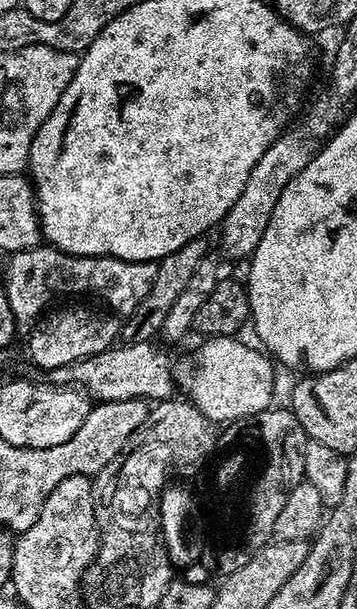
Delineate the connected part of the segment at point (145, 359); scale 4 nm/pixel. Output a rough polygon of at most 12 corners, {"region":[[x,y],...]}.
{"region":[[151,342],[120,344],[48,372],[91,399],[164,400],[168,358]]}

